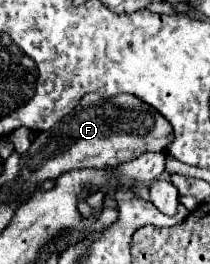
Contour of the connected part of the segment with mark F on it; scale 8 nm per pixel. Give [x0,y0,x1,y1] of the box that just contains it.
[18,94,174,198]

